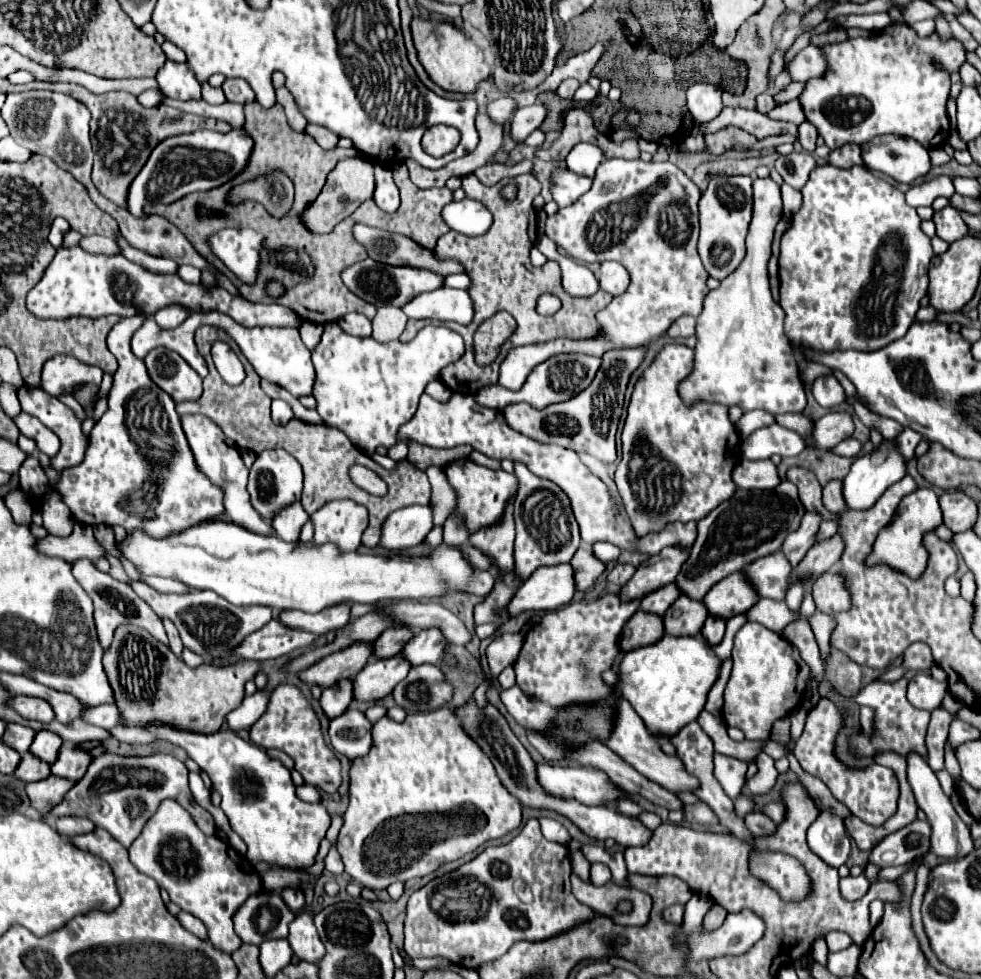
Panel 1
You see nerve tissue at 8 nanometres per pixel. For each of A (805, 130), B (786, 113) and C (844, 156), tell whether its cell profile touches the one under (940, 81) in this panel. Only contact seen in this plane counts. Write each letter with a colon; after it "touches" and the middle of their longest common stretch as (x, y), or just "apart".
A: touches (814, 125)
B: touches (802, 108)
C: touches (846, 143)

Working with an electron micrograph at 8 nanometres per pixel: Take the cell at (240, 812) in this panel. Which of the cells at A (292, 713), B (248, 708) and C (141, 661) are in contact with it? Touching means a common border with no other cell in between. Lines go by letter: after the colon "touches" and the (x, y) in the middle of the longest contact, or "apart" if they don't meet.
A: touches (257, 746)
B: touches (231, 729)
C: touches (183, 728)

